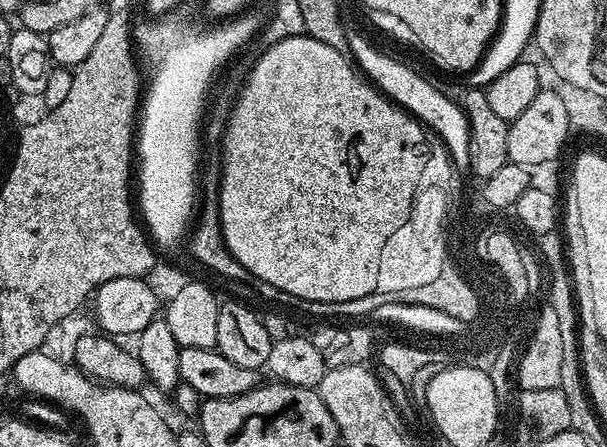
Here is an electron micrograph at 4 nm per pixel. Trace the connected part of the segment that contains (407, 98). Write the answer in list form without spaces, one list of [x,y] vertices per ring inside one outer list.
[[[353,25],[346,28],[350,53],[361,72],[385,95],[417,120],[426,124],[446,146],[453,164],[465,168],[470,158],[470,137],[466,113],[449,95],[444,95],[432,82],[402,61],[374,47]]]

